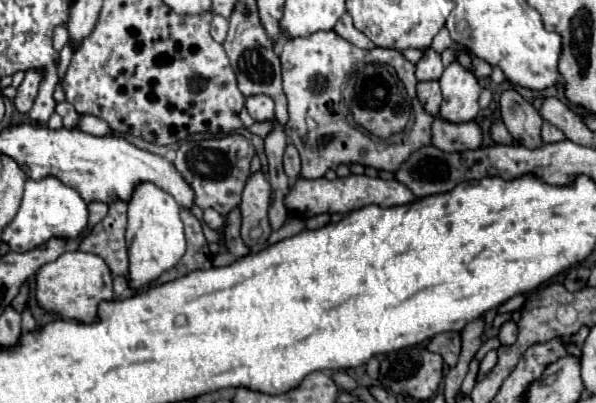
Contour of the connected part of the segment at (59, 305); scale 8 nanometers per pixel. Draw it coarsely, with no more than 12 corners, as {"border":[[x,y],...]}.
{"border":[[63,252],[39,268],[43,310],[95,322],[115,298],[103,258]]}

